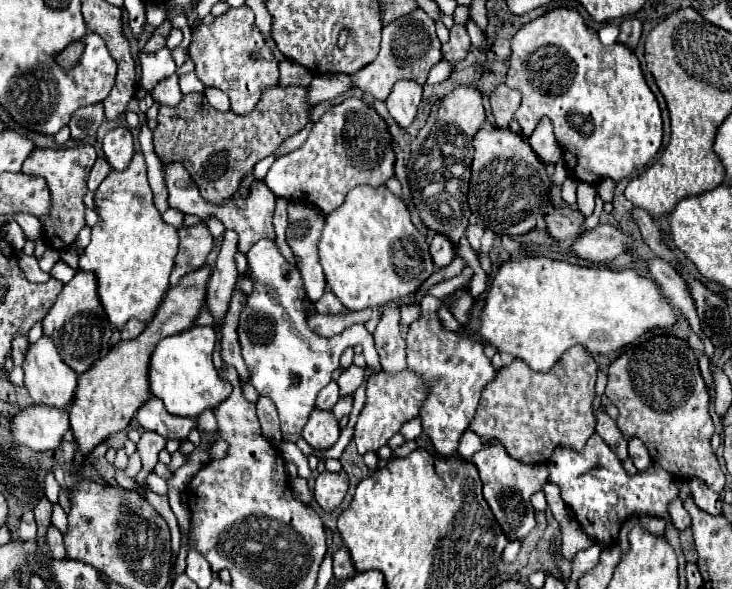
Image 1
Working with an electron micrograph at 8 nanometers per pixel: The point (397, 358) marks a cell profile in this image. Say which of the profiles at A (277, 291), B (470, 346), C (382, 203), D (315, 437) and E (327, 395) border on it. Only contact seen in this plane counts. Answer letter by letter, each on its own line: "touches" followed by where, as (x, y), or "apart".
A: touches (377, 352)
B: touches (405, 352)
C: touches (390, 302)
D: apart
E: apart

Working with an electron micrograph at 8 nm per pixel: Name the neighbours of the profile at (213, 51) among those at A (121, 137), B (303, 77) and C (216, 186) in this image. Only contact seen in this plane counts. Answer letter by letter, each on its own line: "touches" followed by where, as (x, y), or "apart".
A: apart
B: touches (278, 74)
C: touches (255, 105)

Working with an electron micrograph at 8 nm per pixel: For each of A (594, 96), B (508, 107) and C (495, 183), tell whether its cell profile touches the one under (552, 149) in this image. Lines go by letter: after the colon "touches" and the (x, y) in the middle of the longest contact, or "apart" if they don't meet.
A: touches (552, 131)
B: apart
C: touches (536, 154)

